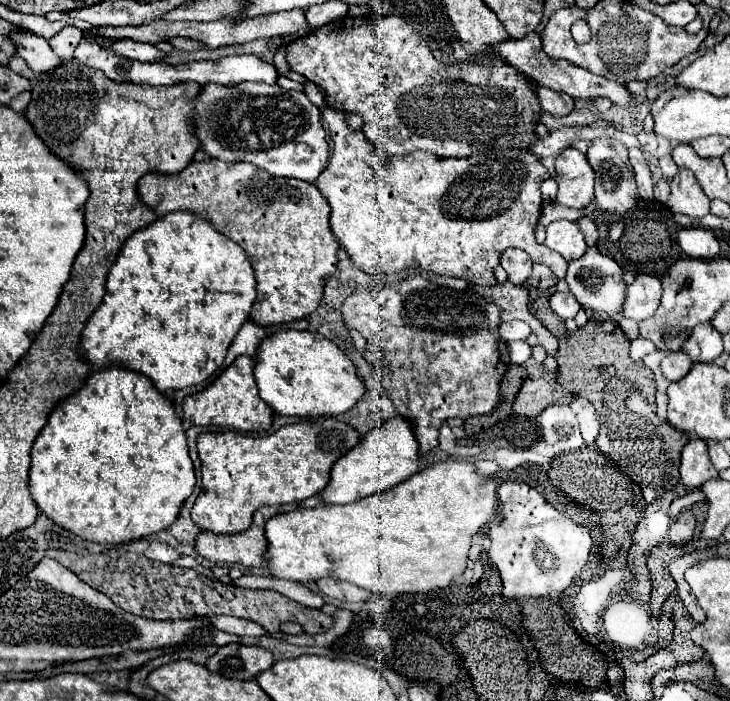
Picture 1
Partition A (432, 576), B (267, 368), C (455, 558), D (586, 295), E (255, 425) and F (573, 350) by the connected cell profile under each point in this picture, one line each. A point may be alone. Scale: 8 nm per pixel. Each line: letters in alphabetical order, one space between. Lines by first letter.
A C
B
D
E
F

